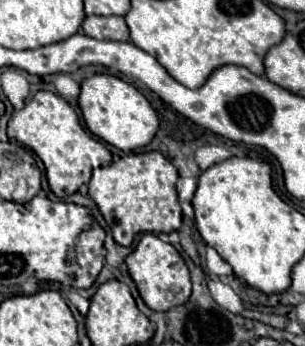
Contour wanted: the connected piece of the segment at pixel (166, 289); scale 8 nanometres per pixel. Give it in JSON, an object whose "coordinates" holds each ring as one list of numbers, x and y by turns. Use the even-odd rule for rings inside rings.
{"coordinates":[[145,233,139,241,139,245,133,249,131,255,127,255,125,259,127,269,131,279,135,281,139,295,143,297,145,305,153,311,167,311,171,307,183,305,189,295,191,295,191,277,189,277,189,269,183,261,183,257,179,255,179,251,171,245,161,241,157,235,153,233]]}

